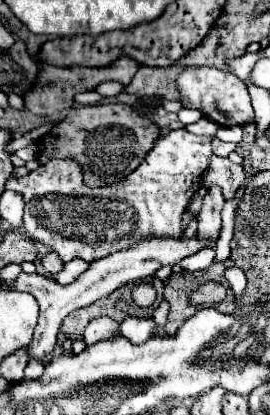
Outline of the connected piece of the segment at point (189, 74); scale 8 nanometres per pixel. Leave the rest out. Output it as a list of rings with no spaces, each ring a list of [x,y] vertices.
[[[188,67],[176,77],[176,89],[180,93],[180,103],[186,109],[198,109],[204,117],[208,117],[212,111],[222,113],[224,117],[232,119],[232,125],[242,125],[252,117],[252,105],[246,85],[224,71],[218,71],[214,67]]]

